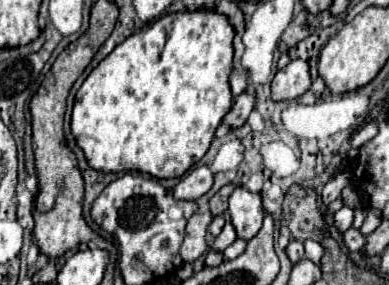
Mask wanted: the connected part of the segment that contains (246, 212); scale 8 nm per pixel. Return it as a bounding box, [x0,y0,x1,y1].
[228,186,264,240]

